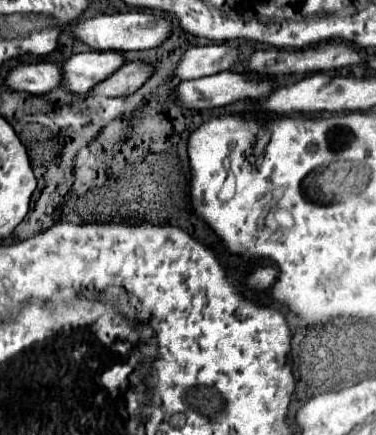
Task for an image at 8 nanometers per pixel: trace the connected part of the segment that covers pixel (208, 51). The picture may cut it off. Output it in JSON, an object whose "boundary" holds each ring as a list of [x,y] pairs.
{"boundary":[[[231,45],[191,47],[183,53],[175,67],[179,79],[199,79],[231,69],[239,61],[239,49]]]}

